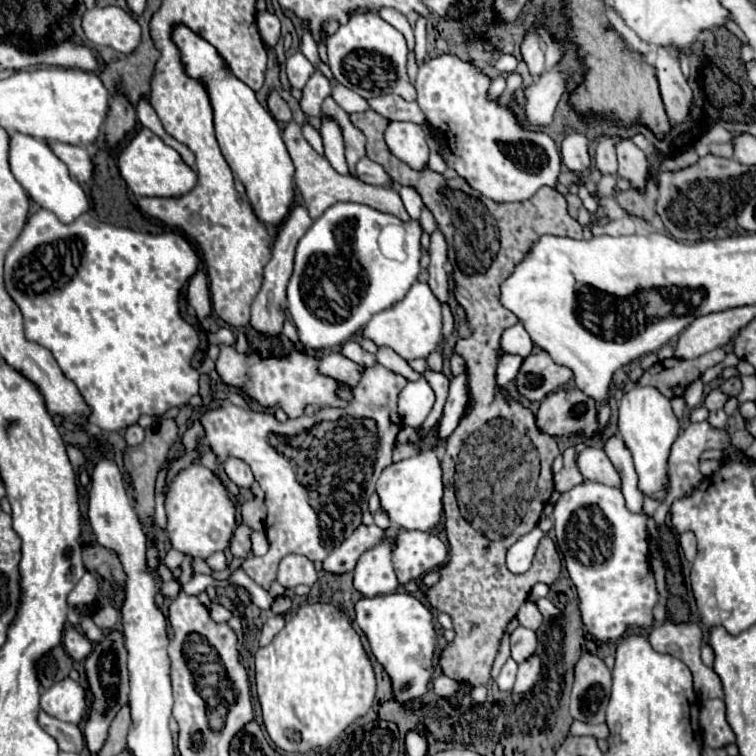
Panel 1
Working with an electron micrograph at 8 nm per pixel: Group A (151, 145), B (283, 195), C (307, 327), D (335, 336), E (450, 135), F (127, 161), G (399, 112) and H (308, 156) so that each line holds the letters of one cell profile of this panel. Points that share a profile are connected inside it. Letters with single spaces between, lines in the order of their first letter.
A F
B
C D
E
G
H

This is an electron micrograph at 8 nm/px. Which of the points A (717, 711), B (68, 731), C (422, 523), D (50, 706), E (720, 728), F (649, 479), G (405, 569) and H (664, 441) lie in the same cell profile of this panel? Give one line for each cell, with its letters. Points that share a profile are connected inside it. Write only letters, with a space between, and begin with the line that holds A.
A E
B
C
D
F H
G

